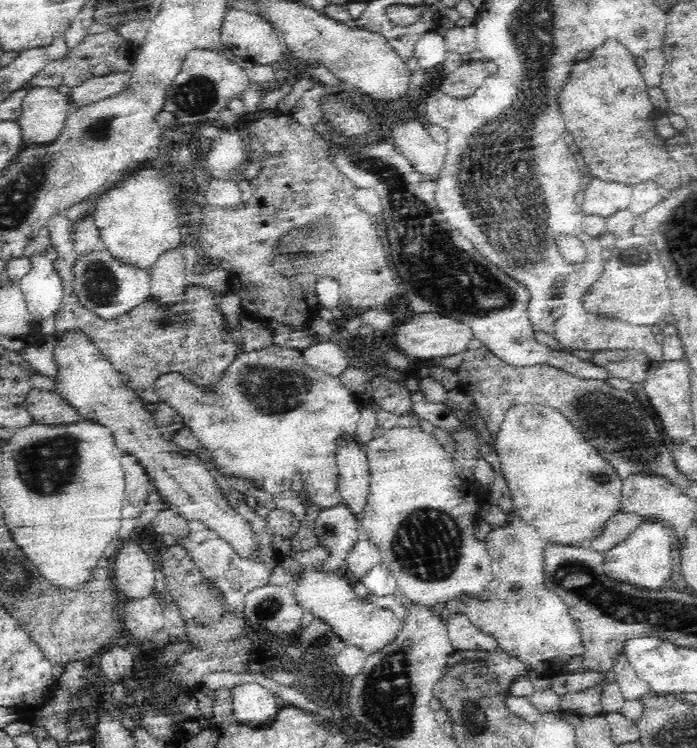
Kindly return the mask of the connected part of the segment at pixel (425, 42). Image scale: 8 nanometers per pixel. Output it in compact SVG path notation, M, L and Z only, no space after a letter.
M428 29L427 31L422 32L416 40L413 56L418 59L418 64L422 68L426 68L428 71L436 71L441 65L446 61L447 58L447 49L445 46L444 33L439 29Z

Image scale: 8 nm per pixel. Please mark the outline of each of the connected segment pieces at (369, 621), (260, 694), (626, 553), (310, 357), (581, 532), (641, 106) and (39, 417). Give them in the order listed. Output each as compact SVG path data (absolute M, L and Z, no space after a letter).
M306 572L295 580L295 599L304 608L308 608L316 615L334 627L334 631L346 639L349 644L358 645L367 653L378 650L390 642L401 629L401 622L392 610L380 608L370 600L360 600L352 588L353 581L343 572Z
M242 684L232 690L233 712L250 728L272 726L278 718L280 700L259 684Z
M643 520L640 526L636 526L632 534L624 539L624 542L616 543L616 546L604 552L604 572L609 577L622 582L631 582L640 588L663 589L669 584L670 576L674 571L671 535L664 523Z
M314 339L305 349L301 349L303 361L312 368L329 375L338 376L348 364L346 352L334 342Z
M540 403L509 406L493 446L500 460L501 476L513 498L513 511L524 523L532 526L546 543L578 547L581 542L594 539L604 522L612 514L620 512L623 481L559 410Z
M606 38L600 46L590 52L588 58L576 60L570 66L568 82L560 90L558 110L562 112L566 128L572 132L576 146L584 158L589 174L602 182L620 184L634 188L642 182L653 182L658 188L670 190L680 180L680 165L670 157L664 139L656 130L660 112L654 107L648 94L649 86L643 79L641 61L628 52L616 38Z
M32 387L25 396L25 404L34 423L64 424L80 419L80 413L52 388Z

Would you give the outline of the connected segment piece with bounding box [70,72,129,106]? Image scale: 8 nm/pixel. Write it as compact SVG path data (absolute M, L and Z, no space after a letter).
M122 72L86 79L72 88L70 100L73 105L80 106L114 94L125 84L128 75L128 72Z

